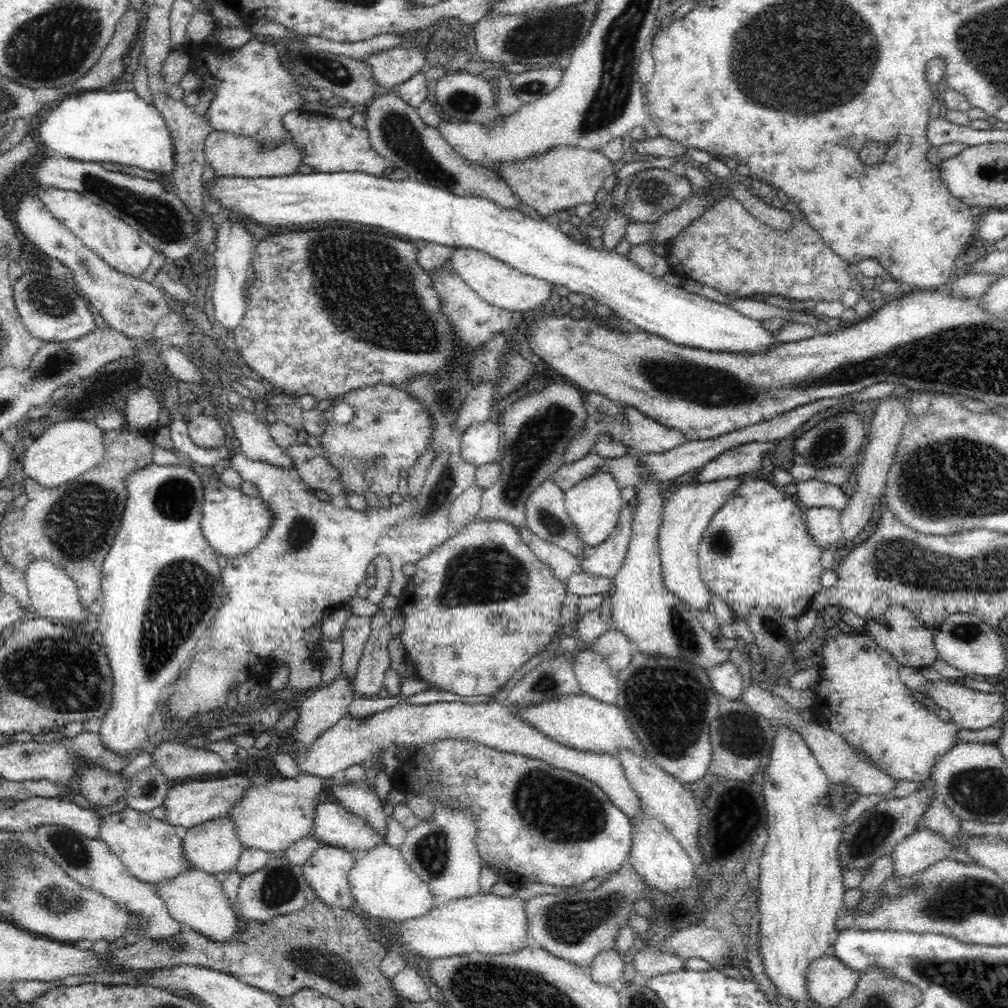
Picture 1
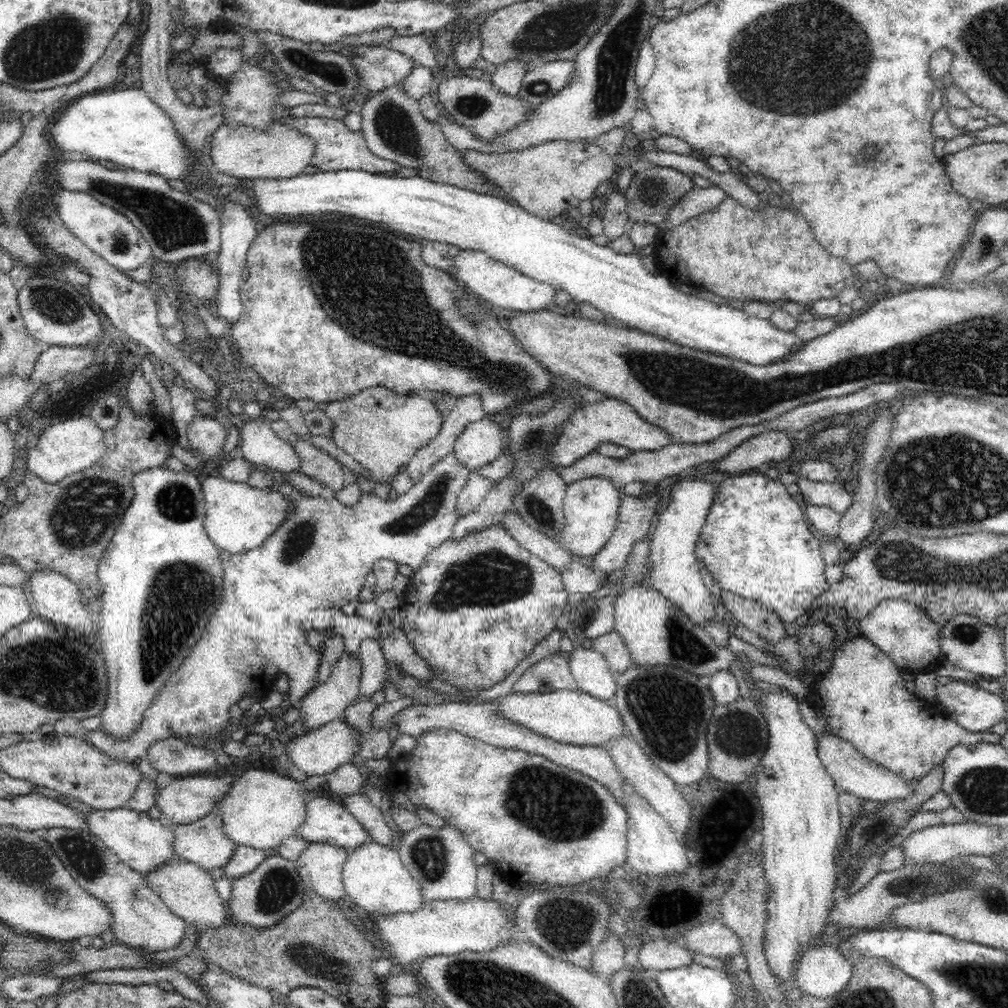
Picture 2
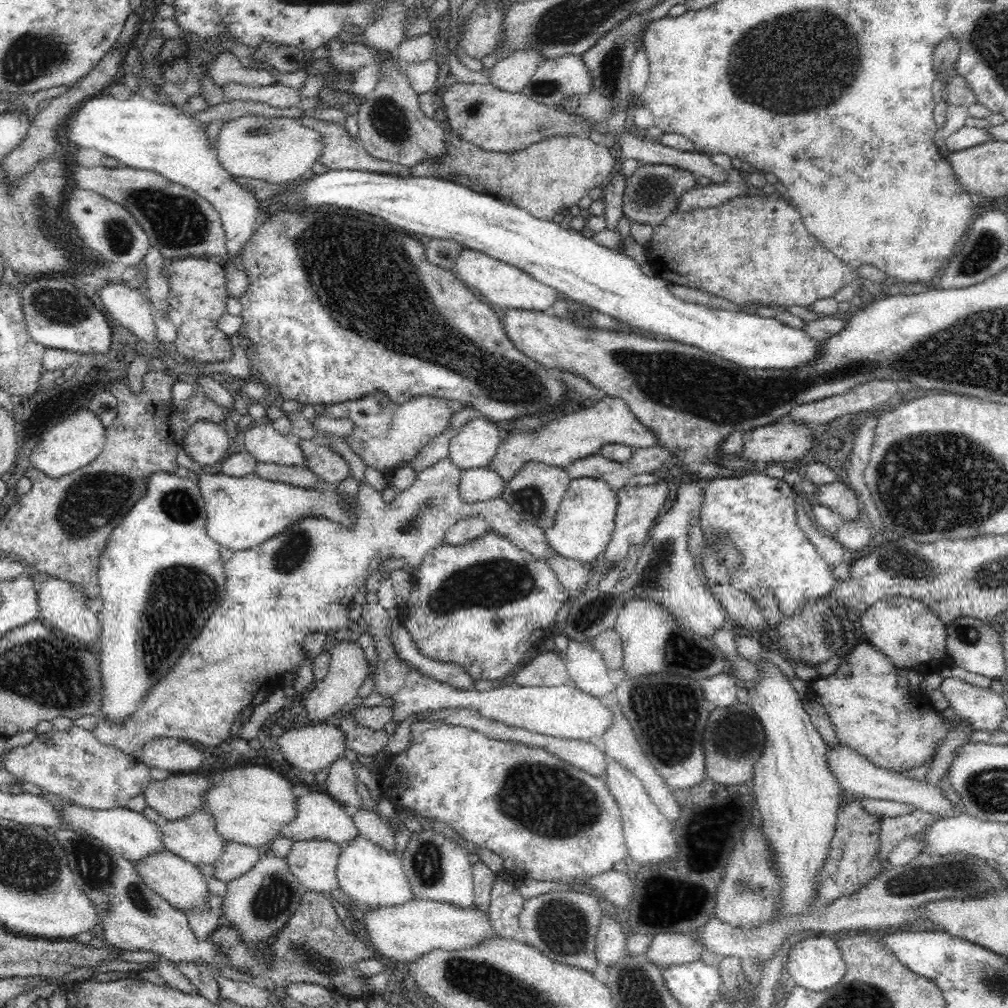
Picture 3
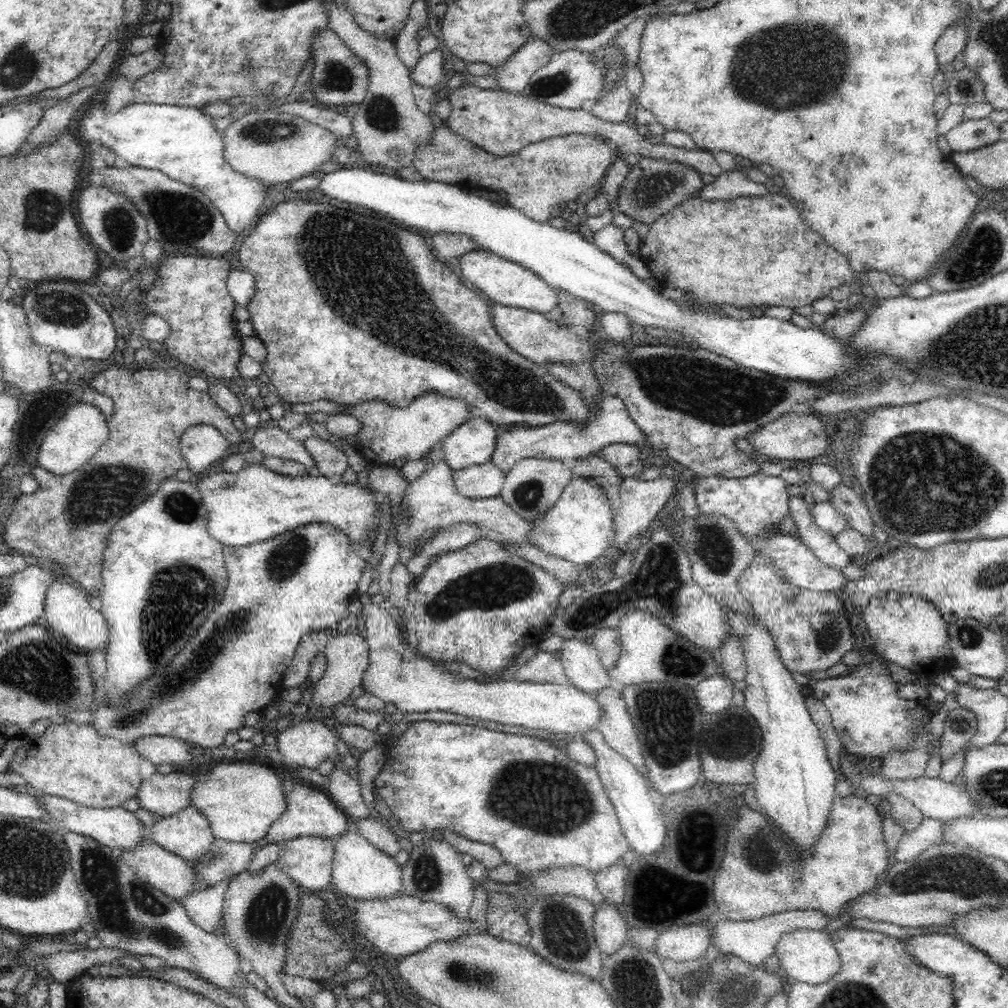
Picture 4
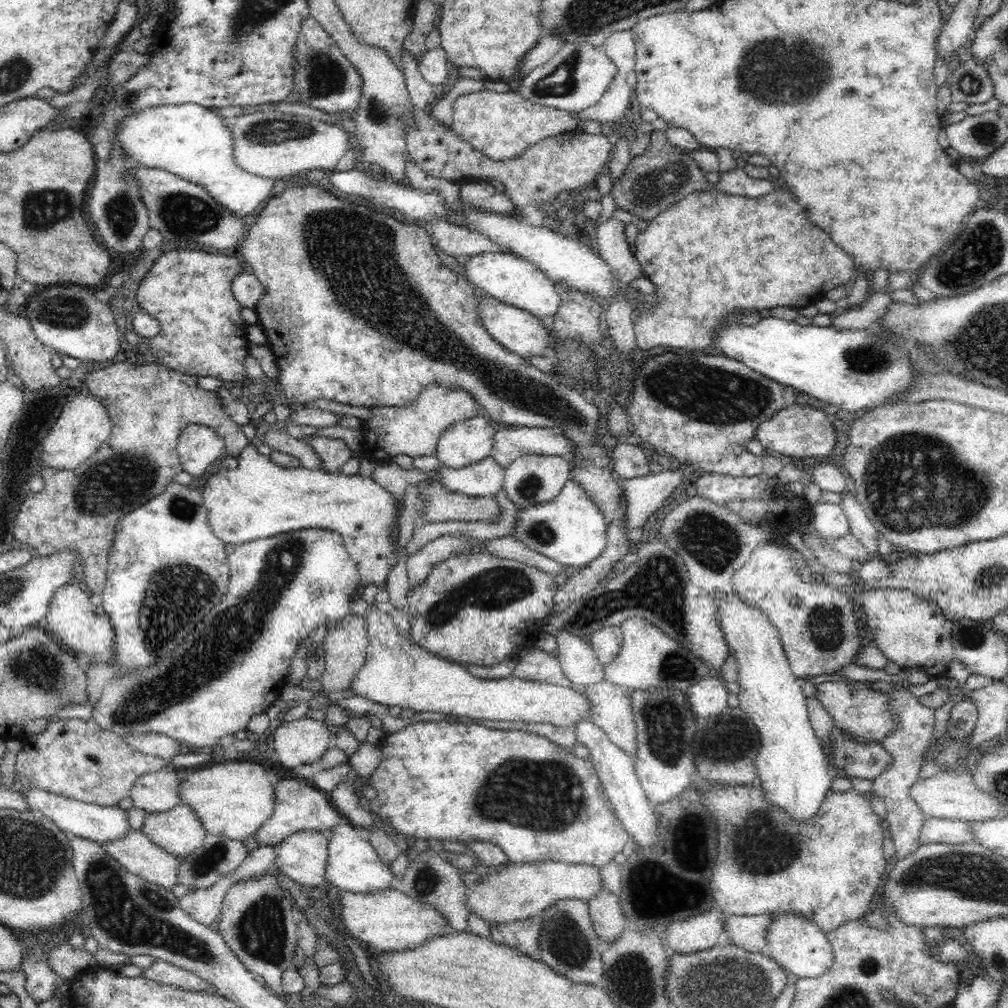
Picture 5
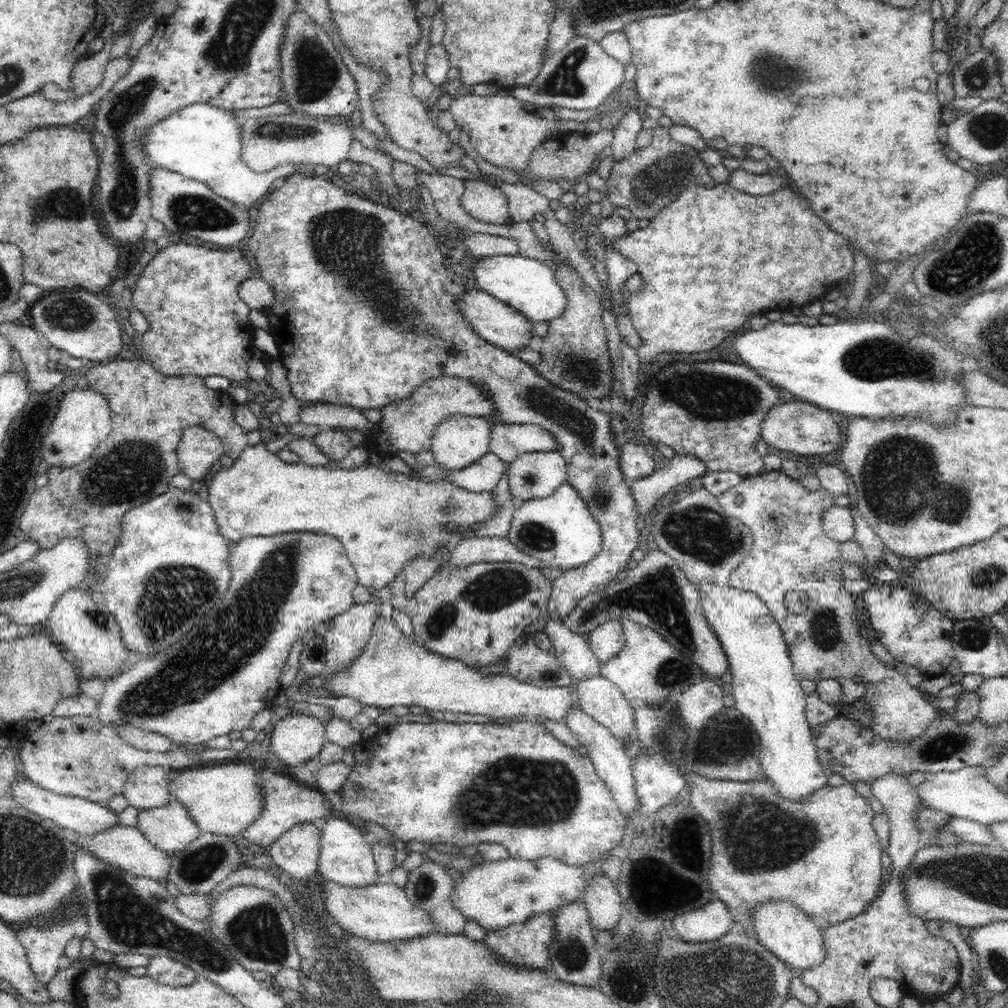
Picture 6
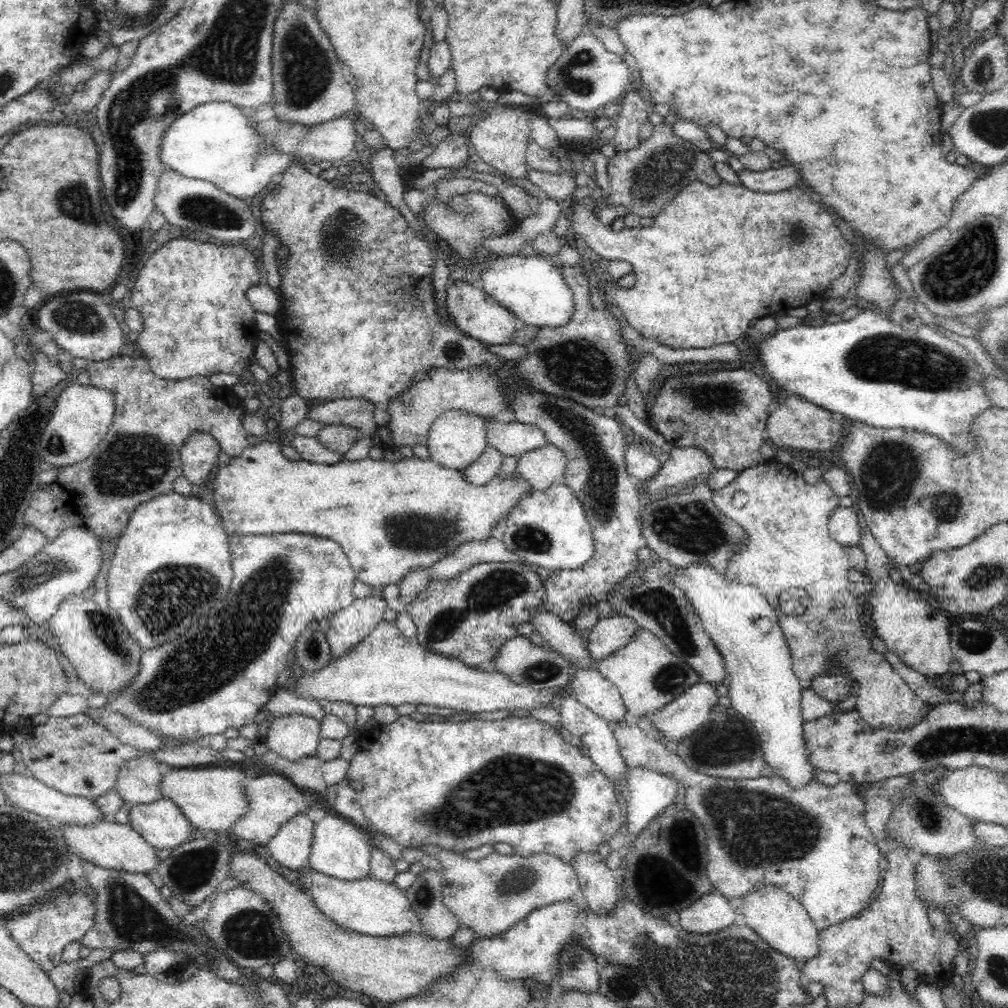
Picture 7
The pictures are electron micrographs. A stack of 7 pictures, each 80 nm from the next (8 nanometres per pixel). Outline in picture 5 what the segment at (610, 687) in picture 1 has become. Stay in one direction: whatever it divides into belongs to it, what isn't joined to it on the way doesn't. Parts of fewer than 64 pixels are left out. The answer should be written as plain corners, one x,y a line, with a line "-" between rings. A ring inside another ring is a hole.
566,632
558,634
556,641
558,661
572,686
584,690
605,680
604,667
600,665
590,644

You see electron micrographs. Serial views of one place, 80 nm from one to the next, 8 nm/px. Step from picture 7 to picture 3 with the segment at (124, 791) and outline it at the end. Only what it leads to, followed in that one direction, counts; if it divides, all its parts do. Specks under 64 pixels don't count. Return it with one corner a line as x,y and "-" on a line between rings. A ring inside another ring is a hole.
172,774
162,782
150,781
143,791
147,806
172,822
204,809
203,796
214,783
192,774

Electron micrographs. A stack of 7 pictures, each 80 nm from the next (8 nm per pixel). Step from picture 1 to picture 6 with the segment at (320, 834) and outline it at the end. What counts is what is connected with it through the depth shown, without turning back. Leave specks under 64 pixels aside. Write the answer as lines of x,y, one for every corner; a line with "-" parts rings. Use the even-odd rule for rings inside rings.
272,776
262,781
263,811
258,820
251,824
242,834
251,843
260,847
268,847
276,842
287,830
300,823
314,823
318,826
324,824
326,819
334,816
333,810
323,797
323,792
306,788
290,777

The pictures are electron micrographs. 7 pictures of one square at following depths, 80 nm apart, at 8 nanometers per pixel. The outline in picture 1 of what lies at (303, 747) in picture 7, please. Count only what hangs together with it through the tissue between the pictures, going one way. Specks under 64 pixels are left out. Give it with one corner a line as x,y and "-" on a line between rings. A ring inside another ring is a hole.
436,702
426,705
402,703
366,718
354,718
348,714
312,743
304,756
298,760
298,767
300,772
322,780
336,779
346,768
361,766
366,760
372,761
374,756
377,756
376,762
382,765
382,756
392,745
419,748
425,744
448,739
470,740
502,752
538,759
554,768
582,776
602,789
604,795
628,817
630,822
647,811
638,793
626,779
626,773
618,757
579,751
558,744
520,718
514,710
500,706
498,703

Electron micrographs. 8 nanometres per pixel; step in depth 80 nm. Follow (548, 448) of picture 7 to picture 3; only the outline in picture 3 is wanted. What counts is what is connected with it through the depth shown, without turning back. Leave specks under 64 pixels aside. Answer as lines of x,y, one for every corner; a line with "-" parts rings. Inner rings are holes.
540,461
524,463
521,469
505,483
503,498
522,517
522,520
541,528
544,532
555,523
556,513
570,482
563,468

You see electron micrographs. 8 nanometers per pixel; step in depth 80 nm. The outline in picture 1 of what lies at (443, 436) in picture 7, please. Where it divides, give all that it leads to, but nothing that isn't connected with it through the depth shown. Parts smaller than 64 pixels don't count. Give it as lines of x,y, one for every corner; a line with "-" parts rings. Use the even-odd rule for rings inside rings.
491,419
474,422
462,436
462,458
478,467
494,463
500,458
501,442
499,424
494,424

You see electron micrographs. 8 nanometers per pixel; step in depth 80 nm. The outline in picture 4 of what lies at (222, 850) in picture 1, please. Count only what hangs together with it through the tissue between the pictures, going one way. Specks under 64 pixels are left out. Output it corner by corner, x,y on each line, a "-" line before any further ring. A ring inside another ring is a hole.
194,805
172,816
155,815
155,818
148,832
168,852
191,862
201,859
211,849
215,836
210,821

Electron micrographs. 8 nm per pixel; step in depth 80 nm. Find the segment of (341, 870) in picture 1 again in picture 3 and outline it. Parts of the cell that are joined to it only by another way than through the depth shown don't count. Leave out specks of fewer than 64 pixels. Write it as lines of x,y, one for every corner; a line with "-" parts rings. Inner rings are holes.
321,840
296,841
287,856
289,871
303,884
305,891
330,896
340,888
336,867
341,855
341,845

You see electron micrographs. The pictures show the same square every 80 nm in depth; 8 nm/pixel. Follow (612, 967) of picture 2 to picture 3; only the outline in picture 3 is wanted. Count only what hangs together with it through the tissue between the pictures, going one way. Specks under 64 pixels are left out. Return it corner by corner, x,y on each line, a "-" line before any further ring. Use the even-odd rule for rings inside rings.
604,916
596,937
594,956
597,964
604,964
607,968
618,964
620,959
627,956
626,943
620,923

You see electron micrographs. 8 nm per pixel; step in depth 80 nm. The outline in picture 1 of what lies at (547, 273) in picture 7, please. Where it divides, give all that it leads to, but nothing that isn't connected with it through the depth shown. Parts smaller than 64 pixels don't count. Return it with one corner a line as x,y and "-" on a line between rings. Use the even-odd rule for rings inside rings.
452,247
448,266
460,275
460,278
476,292
482,301
512,312
532,311
544,301
549,300
554,287
546,280
524,274
486,252
474,248

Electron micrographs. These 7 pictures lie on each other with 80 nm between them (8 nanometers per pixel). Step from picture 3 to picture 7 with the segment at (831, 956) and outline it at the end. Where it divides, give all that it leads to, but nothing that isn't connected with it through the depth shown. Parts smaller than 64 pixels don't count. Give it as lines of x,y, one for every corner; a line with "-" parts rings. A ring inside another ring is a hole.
762,885
759,889
744,895
740,902
744,913
743,923
747,924
774,951
792,957
800,966
816,956
819,951
820,930
815,927
802,904
786,891
778,887

